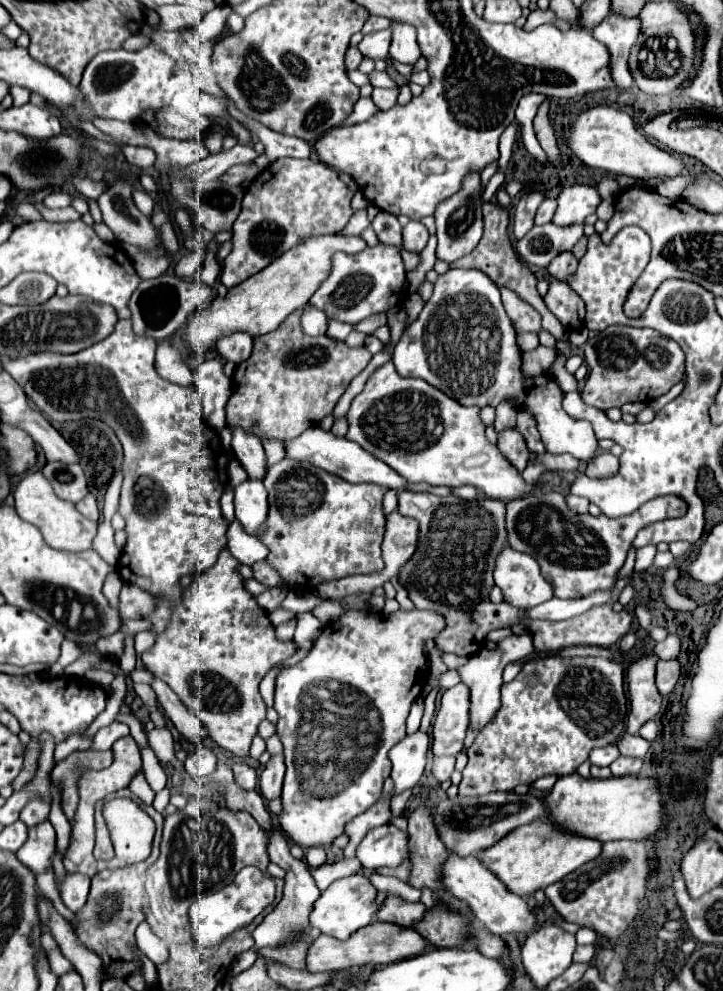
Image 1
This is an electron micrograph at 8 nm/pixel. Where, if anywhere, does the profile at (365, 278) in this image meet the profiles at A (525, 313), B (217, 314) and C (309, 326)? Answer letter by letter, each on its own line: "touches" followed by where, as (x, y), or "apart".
A: apart
B: touches (331, 268)
C: touches (319, 309)

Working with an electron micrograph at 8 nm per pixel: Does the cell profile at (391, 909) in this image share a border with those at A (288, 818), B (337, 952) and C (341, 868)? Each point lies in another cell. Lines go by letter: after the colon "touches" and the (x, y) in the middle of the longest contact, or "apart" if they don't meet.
A: apart
B: touches (394, 923)
C: apart

